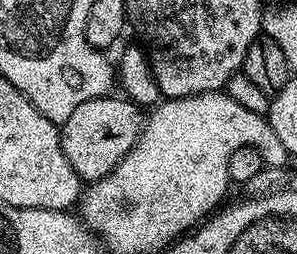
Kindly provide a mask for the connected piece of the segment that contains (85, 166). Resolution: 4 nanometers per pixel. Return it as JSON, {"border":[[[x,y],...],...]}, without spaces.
{"border":[[[121,95],[92,97],[79,103],[79,107],[75,107],[75,111],[71,111],[71,115],[67,115],[67,119],[60,122],[59,128],[67,163],[71,163],[82,182],[92,183],[103,179],[111,170],[117,168],[127,151],[135,147],[143,128],[143,109]]]}

